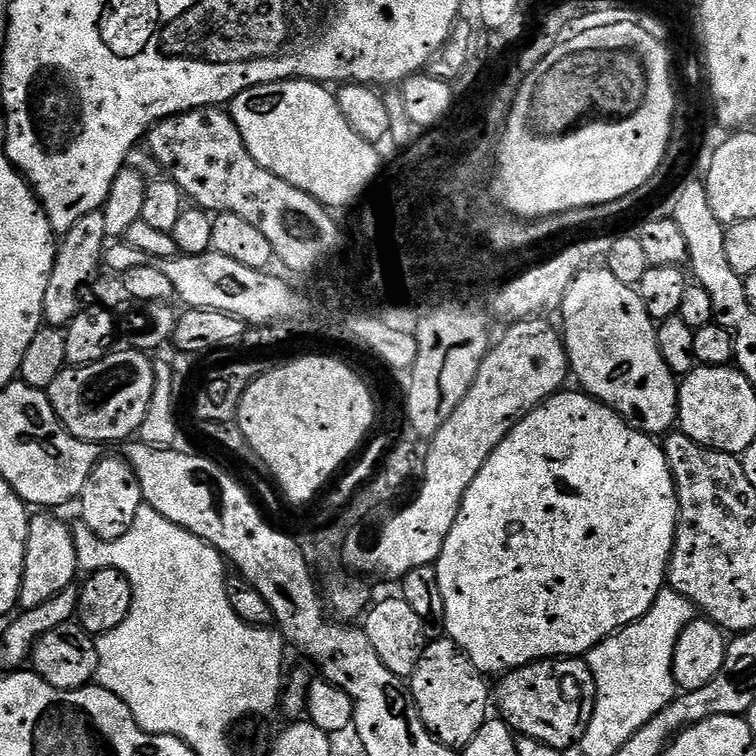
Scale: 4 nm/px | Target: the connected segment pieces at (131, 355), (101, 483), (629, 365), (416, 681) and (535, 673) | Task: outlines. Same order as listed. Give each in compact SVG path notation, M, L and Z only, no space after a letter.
M131 346L125 348L125 352L109 351L93 364L65 367L46 389L48 401L70 435L107 446L111 440L124 442L139 433L154 394L156 364L148 361L149 353L138 352Z
M105 455L97 462L90 478L86 478L86 486L82 486L78 497L79 519L103 540L122 538L122 534L126 534L126 530L134 526L134 518L138 518L138 510L145 507L142 486L134 470L127 460L119 455L116 456Z
M585 266L580 273L574 278L574 282L570 282L570 290L566 290L566 298L562 298L558 309L558 316L564 319L564 328L562 327L562 339L564 348L568 352L568 366L571 375L576 376L576 380L581 389L587 392L595 400L600 400L607 408L613 408L622 419L633 428L640 432L646 432L653 438L663 437L665 434L673 431L677 427L677 416L679 414L679 387L678 378L670 370L670 366L666 366L666 362L662 358L662 350L658 346L658 338L656 337L657 325L650 318L650 314L646 310L646 306L642 306L642 298L637 294L635 287L626 282L618 282L618 278L614 278L614 274L610 274L607 266L600 268L592 268L593 266Z
M436 638L425 643L424 653L410 678L410 695L428 732L450 749L463 750L489 719L490 684L453 640Z
M549 658L535 660L512 672L505 672L499 677L500 685L494 688L494 704L500 707L499 719L505 720L513 733L529 736L546 746L554 746L561 750L575 749L579 745L582 734L586 734L586 726L590 726L590 718L594 714L596 687L588 661L584 658Z

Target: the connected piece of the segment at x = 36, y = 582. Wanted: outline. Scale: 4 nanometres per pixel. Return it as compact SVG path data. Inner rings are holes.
M36 514L29 519L28 537L26 538L26 558L24 559L24 577L22 578L22 586L20 587L21 609L33 608L34 606L42 606L42 602L50 602L50 598L54 598L62 590L73 587L72 580L78 573L80 563L78 562L78 554L76 553L76 540L72 536L71 527L66 523L63 524L56 514Z

